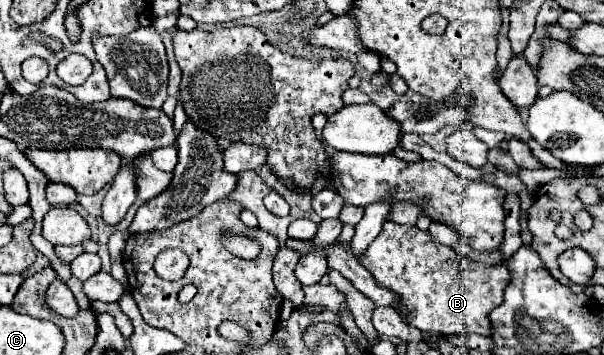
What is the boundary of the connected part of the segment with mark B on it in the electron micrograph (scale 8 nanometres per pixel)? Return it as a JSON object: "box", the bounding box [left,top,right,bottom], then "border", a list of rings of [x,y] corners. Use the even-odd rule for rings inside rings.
{"box":[360,221,510,335],"border":[[[386,221],[386,225],[382,227],[380,235],[370,243],[370,247],[366,249],[366,253],[362,255],[360,263],[372,273],[372,277],[376,279],[378,285],[386,287],[386,289],[392,289],[394,293],[398,293],[401,299],[401,304],[397,307],[399,313],[403,313],[409,319],[409,324],[412,327],[418,327],[420,331],[434,331],[434,333],[440,333],[440,335],[458,335],[458,333],[478,333],[478,335],[490,335],[490,321],[486,319],[486,315],[490,313],[490,309],[498,307],[498,303],[502,303],[502,295],[504,295],[504,289],[508,287],[510,283],[510,271],[504,263],[500,265],[494,265],[494,267],[484,267],[484,265],[478,265],[474,261],[468,261],[464,257],[460,257],[452,247],[446,247],[446,245],[440,245],[440,243],[434,243],[430,233],[428,231],[420,231],[416,227],[408,227],[408,225],[398,225],[398,223],[392,223],[392,221]]]}

